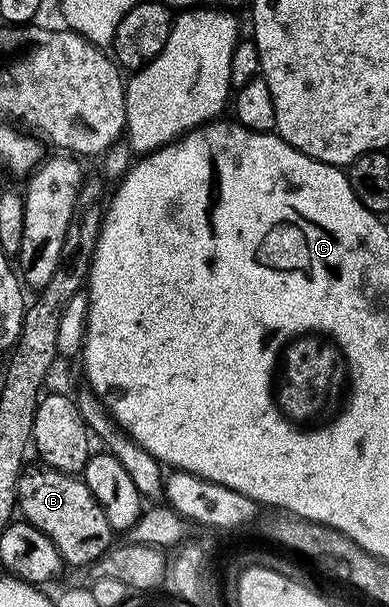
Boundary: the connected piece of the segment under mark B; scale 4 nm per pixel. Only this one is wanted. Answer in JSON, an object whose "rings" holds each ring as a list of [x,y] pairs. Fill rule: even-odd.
{"rings":[[[25,468],[16,484],[18,513],[29,525],[38,527],[54,547],[58,547],[65,566],[95,565],[97,559],[114,544],[114,531],[106,519],[106,511],[98,507],[98,499],[90,495],[90,487],[79,476],[57,469]]]}

